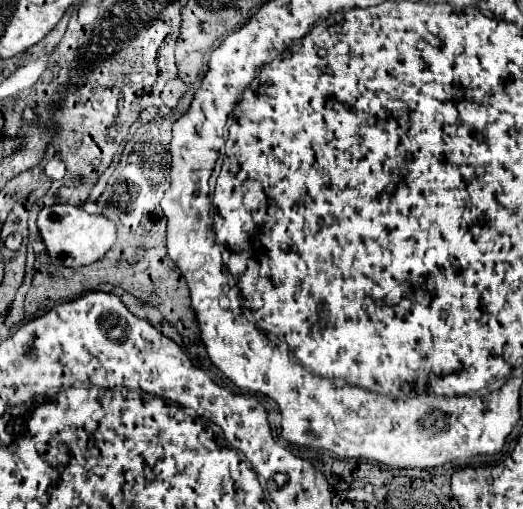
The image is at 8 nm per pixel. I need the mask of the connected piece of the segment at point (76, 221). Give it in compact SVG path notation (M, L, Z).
M51 205L43 207L37 217L37 227L51 257L51 263L63 267L83 267L101 259L109 247L115 243L115 223L103 215L89 215L81 207L73 205Z

